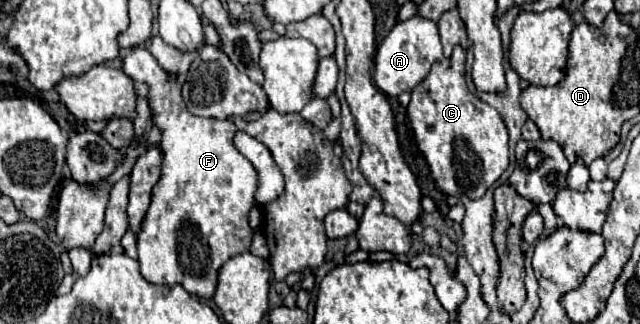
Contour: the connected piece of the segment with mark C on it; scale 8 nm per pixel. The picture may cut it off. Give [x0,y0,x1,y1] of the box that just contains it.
[407,46,509,200]

